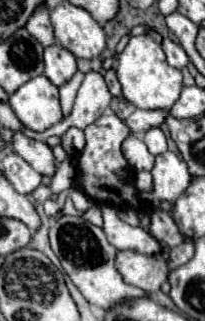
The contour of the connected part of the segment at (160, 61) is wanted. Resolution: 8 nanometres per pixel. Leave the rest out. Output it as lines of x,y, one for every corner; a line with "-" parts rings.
151,35
131,37
117,61
117,77
123,87
123,97
139,109
165,109
169,111
179,99
183,87
183,75
179,69
165,61
161,45

